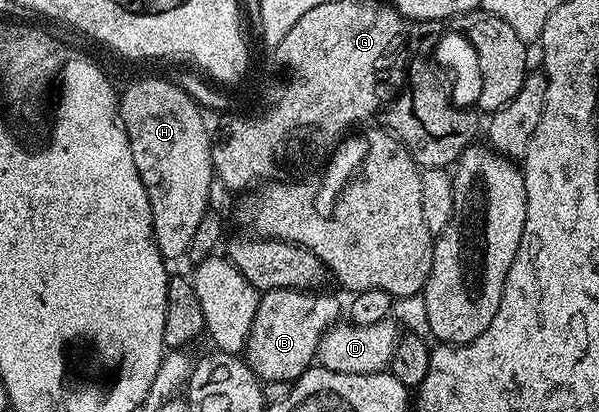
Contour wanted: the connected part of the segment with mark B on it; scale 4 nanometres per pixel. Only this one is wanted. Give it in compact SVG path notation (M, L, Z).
M287 287L277 291L265 291L261 294L258 313L254 313L254 325L250 325L248 344L244 346L242 352L248 367L254 372L257 379L265 384L285 383L285 385L288 385L299 379L302 372L307 371L317 362L316 350L322 341L322 337L342 315L342 303L340 307L339 301L334 296L323 295L324 293L320 289L311 291Z

